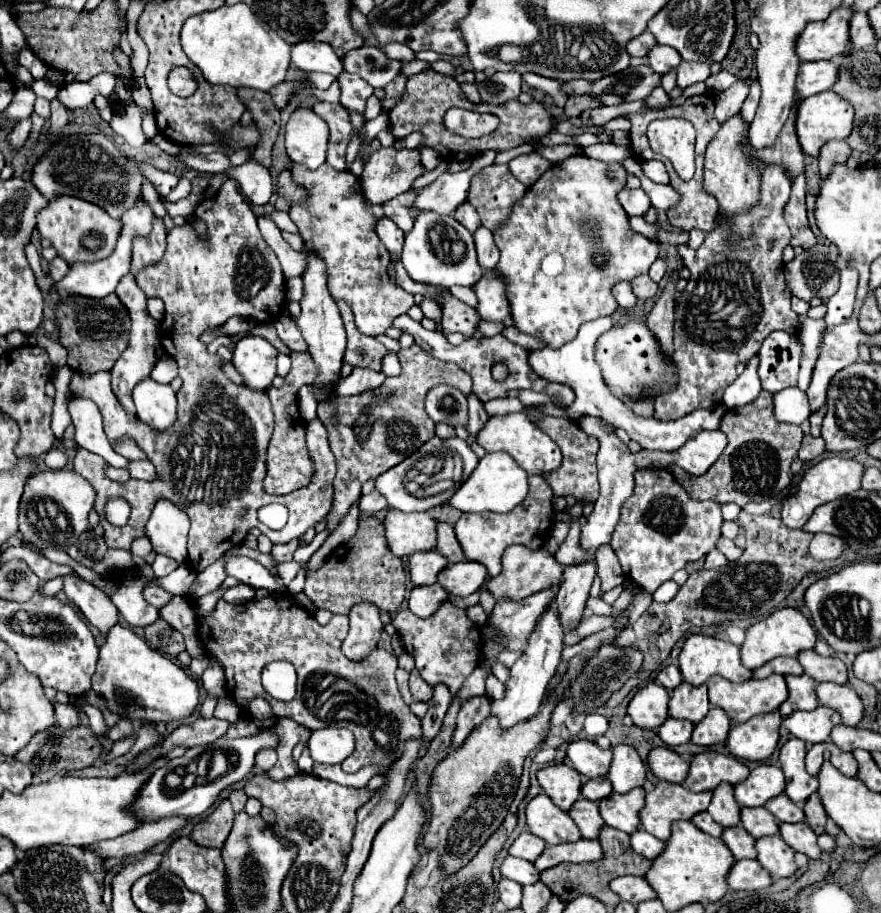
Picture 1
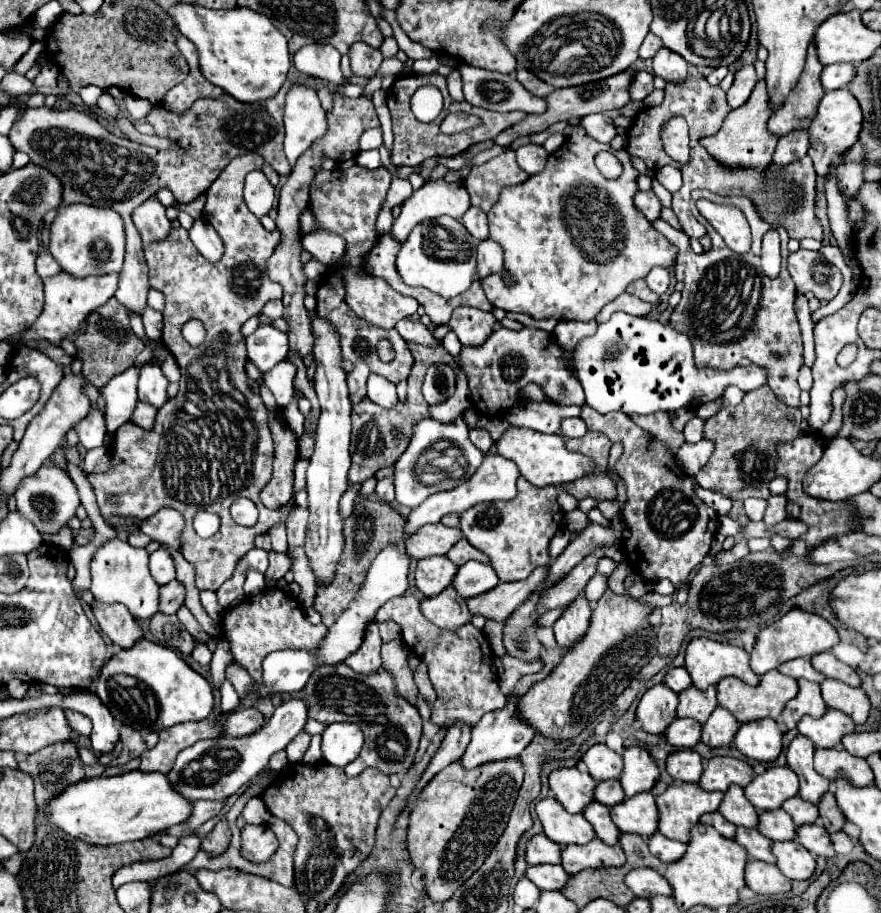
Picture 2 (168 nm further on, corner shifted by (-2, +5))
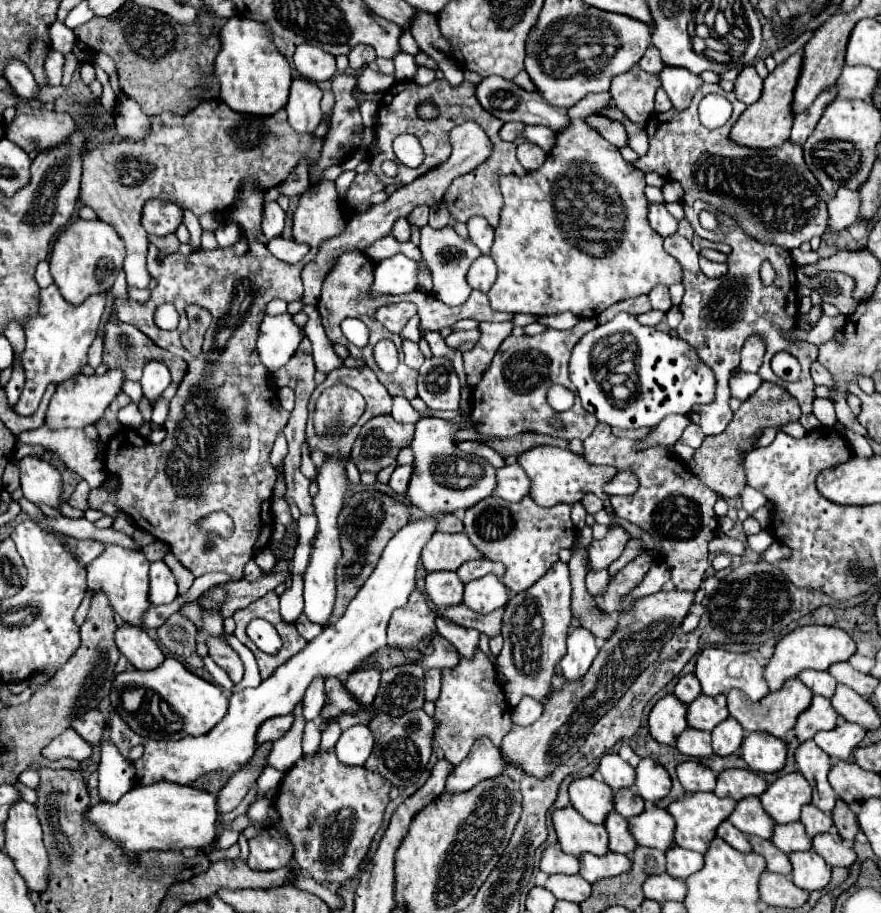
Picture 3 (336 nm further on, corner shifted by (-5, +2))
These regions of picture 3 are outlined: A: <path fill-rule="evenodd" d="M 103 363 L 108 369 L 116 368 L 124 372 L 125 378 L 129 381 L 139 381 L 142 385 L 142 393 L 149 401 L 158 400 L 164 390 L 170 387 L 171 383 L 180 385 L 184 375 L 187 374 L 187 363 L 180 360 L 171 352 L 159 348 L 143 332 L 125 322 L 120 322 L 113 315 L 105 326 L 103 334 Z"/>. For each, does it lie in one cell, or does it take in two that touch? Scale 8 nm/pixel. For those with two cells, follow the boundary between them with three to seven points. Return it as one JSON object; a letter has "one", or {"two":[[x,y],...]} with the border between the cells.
{"A":{"two":[[139,381],[143,367],[152,359],[156,359],[169,370],[173,382]]}}

